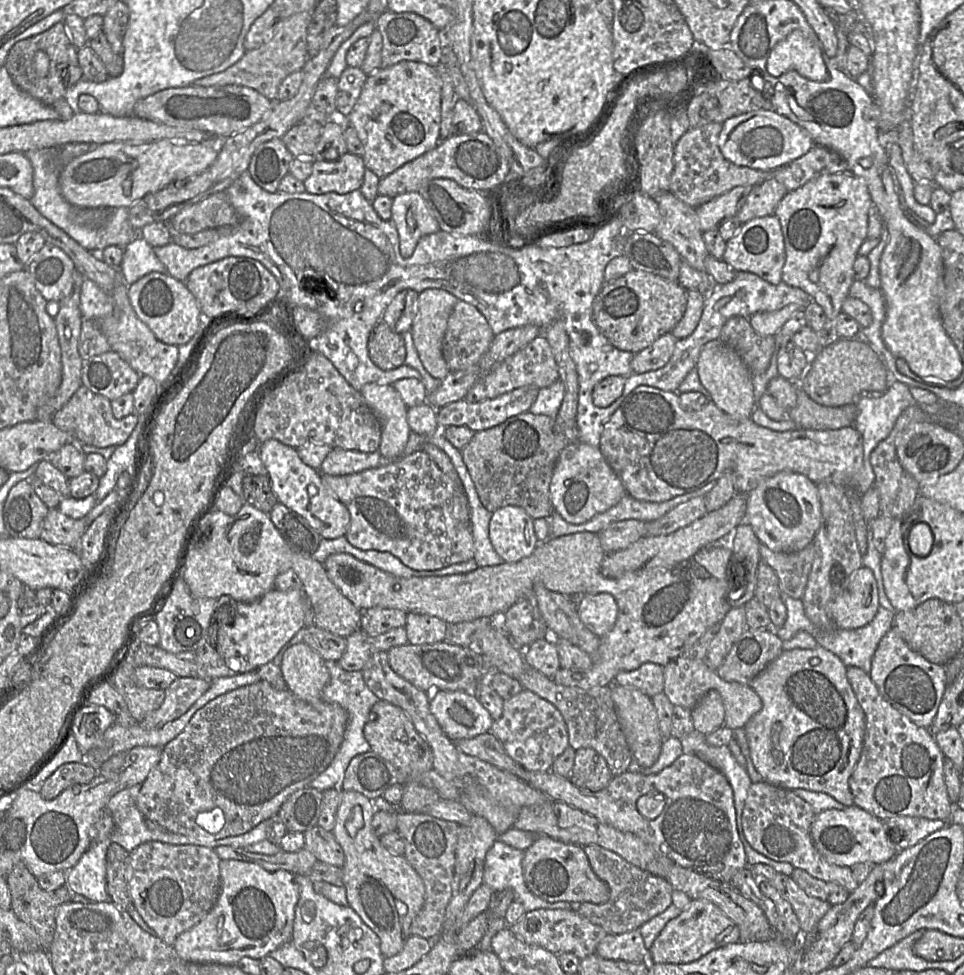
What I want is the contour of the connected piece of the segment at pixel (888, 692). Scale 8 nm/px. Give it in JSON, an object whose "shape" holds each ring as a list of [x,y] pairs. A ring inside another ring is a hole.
{"shape":[[[892,628],[879,642],[869,676],[882,697],[895,709],[919,727],[931,726],[948,686],[945,666],[931,663],[912,650]]]}

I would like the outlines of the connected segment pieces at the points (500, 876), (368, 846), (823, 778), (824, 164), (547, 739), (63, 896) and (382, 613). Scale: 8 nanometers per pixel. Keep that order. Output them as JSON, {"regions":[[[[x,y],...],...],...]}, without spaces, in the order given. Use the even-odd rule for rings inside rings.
{"regions":[[[[497,839],[486,853],[483,884],[489,886],[493,892],[500,892],[504,889],[512,890],[514,901],[521,903],[525,912],[537,909],[562,910],[575,907],[565,901],[549,903],[533,894],[524,880],[523,857],[524,851]]],[[[353,790],[340,794],[332,833],[345,856],[342,870],[348,906],[377,934],[382,955],[390,958],[402,950],[410,936],[412,921],[424,904],[424,884],[404,855],[396,855],[381,845],[371,825],[376,812],[373,800]]],[[[817,646],[815,649],[811,650],[793,649],[790,651],[783,651],[751,681],[749,686],[761,698],[762,709],[745,724],[744,731],[747,737],[752,762],[757,772],[763,778],[763,781],[785,789],[794,790],[802,788],[810,791],[824,792],[842,803],[845,807],[852,806],[854,804],[854,798],[849,787],[849,778],[861,755],[866,721],[862,707],[848,681],[847,667],[841,659],[821,646]]],[[[814,145],[800,158],[774,170],[772,177],[791,192],[822,175],[836,173],[849,173],[846,160],[828,148]]],[[[522,689],[517,695],[503,702],[502,715],[493,721],[490,732],[498,738],[506,753],[529,771],[550,771],[555,759],[569,746],[567,726],[558,709],[526,689]]],[[[16,863],[6,876],[10,891],[11,910],[16,917],[34,929],[37,933],[42,949],[48,951],[55,936],[56,909],[65,902],[70,902],[71,892],[67,885],[53,891],[45,891],[40,888],[37,878],[30,872],[24,863]]],[[[374,607],[362,611],[360,630],[369,636],[378,636],[392,629],[404,627],[407,613],[398,609]]]]}

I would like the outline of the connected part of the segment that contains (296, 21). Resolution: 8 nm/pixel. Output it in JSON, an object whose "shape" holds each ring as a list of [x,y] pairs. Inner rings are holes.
{"shape":[[[304,11],[284,19],[275,27],[272,36],[263,45],[246,51],[239,61],[226,70],[195,80],[191,86],[243,86],[275,102],[281,82],[291,73],[301,71],[309,58],[307,29],[311,17],[312,11]]]}

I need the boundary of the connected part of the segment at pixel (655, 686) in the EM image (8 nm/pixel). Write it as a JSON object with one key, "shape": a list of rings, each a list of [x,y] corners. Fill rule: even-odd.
{"shape":[[[644,663],[636,670],[619,673],[615,678],[615,683],[639,689],[652,698],[663,693],[663,667],[654,663]]]}

